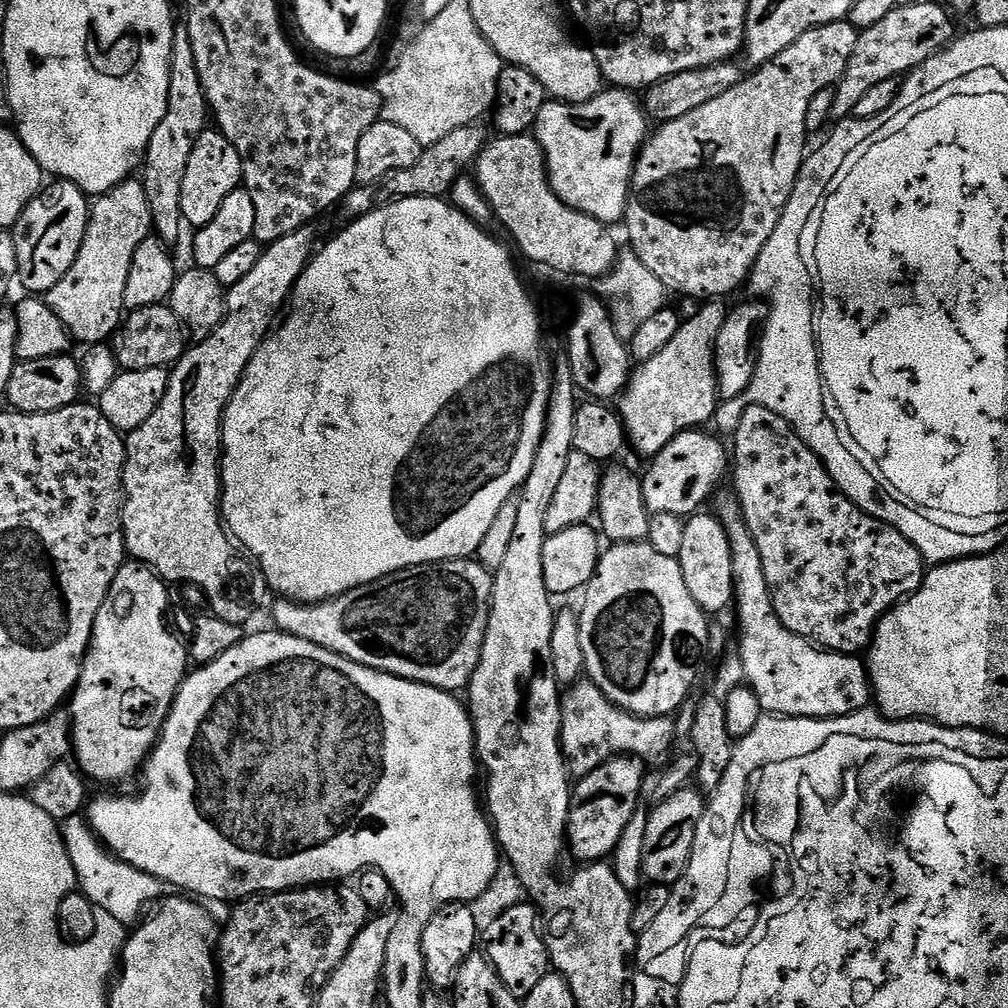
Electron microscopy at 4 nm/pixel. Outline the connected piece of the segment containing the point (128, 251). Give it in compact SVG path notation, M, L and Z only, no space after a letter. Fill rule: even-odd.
M129 178L114 186L108 192L95 197L91 201L86 226L86 238L82 238L82 246L78 250L78 258L74 258L74 266L66 270L66 278L54 286L46 294L46 303L54 314L66 326L73 341L84 343L84 346L103 344L115 337L125 311L124 295L126 294L126 278L130 278L130 262L134 262L134 250L142 246L142 242L153 231L150 202L146 198L146 190L139 179Z

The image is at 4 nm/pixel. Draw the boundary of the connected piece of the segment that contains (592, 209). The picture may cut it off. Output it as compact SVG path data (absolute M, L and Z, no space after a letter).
M612 86L600 91L594 98L577 104L549 99L542 110L538 110L534 129L536 140L542 146L548 163L548 181L552 183L554 194L558 194L566 206L582 214L590 214L590 218L609 226L619 225L623 221L636 158L650 135L650 121L644 114L641 101L632 96L635 95L631 91Z

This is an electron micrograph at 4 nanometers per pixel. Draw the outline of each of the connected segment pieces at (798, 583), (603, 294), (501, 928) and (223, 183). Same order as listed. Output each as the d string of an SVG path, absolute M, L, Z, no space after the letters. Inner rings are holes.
M752 404L738 417L734 429L736 441L730 444L730 480L732 476L731 487L734 489L734 495L740 509L744 515L746 526L758 545L758 554L762 554L762 570L766 570L766 586L770 586L770 598L774 602L774 610L786 626L794 634L806 638L811 644L828 649L829 652L843 652L845 656L855 656L863 653L872 643L872 634L876 631L876 624L883 616L900 603L902 600L913 596L920 585L923 584L926 575L926 561L920 556L919 550L911 544L906 537L898 534L894 526L883 524L881 520L876 520L873 516L867 516L857 504L850 502L836 489L836 484L830 478L830 474L824 468L823 462L798 438L798 434L786 422L786 418L778 418L774 410L766 410L766 406Z
M631 250L621 251L616 257L616 264L612 271L605 276L597 276L591 281L591 291L608 308L610 318L614 322L614 330L618 338L630 342L643 324L646 323L658 310L662 310L669 303L670 293L668 287L662 282L662 278L646 267L646 262L638 258Z
M535 903L516 904L508 908L492 925L487 925L488 948L486 955L488 961L498 970L498 978L506 982L506 990L518 998L526 997L544 976L549 975L550 961L548 947L544 941L542 925L540 923L540 909Z
M205 130L194 142L194 151L190 154L190 163L186 165L186 175L182 178L183 223L195 230L206 226L206 222L218 214L226 197L241 187L244 178L242 158L238 150L218 130Z

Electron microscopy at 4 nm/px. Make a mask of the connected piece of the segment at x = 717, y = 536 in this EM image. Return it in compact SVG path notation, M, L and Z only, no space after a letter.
M693 514L683 521L684 533L680 536L678 559L682 566L682 578L686 578L686 587L694 602L706 614L724 612L733 607L736 591L734 590L734 566L730 554L729 538L724 527L715 515Z

